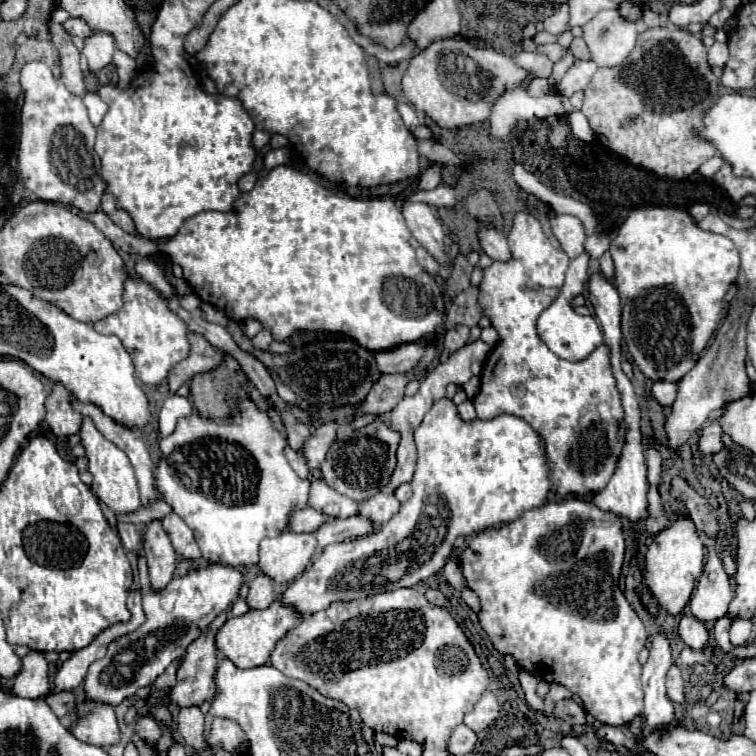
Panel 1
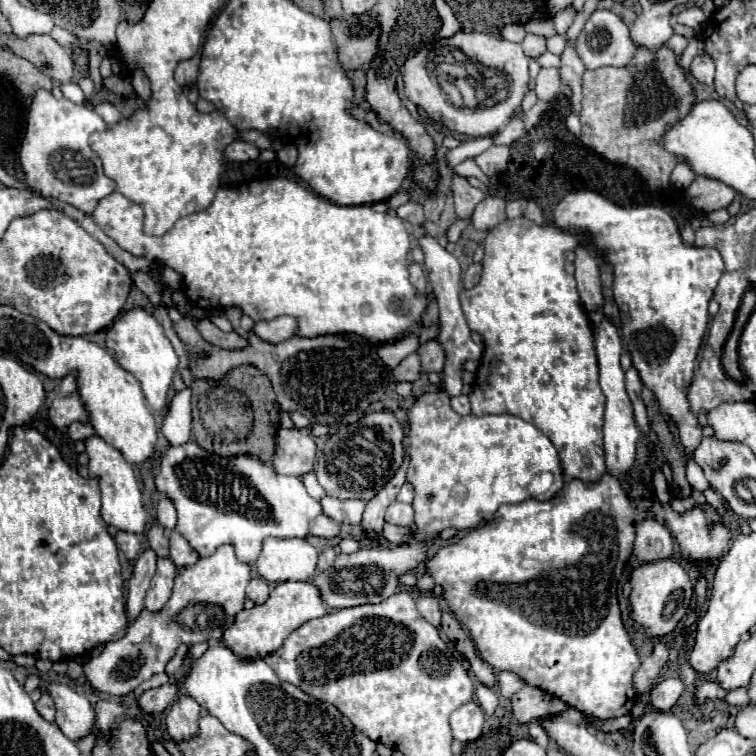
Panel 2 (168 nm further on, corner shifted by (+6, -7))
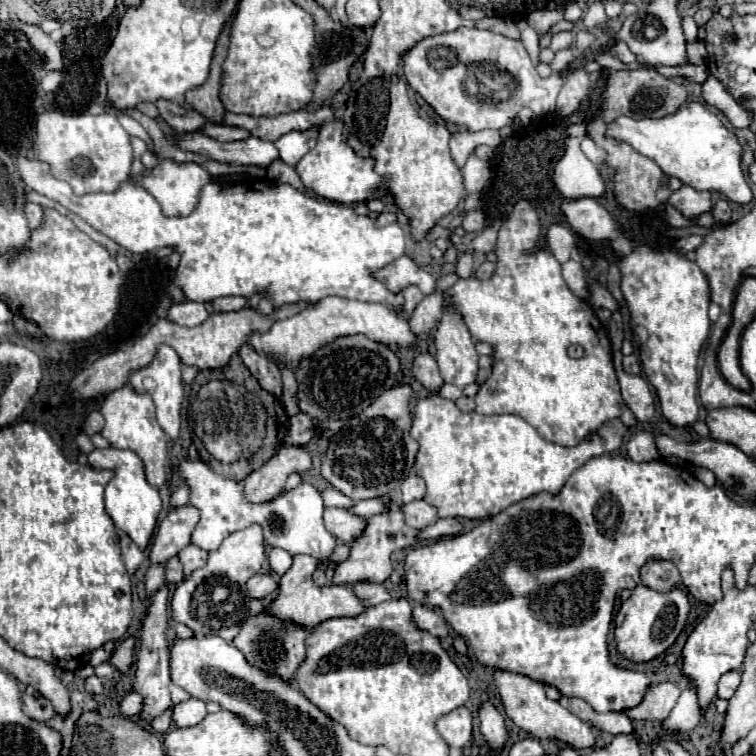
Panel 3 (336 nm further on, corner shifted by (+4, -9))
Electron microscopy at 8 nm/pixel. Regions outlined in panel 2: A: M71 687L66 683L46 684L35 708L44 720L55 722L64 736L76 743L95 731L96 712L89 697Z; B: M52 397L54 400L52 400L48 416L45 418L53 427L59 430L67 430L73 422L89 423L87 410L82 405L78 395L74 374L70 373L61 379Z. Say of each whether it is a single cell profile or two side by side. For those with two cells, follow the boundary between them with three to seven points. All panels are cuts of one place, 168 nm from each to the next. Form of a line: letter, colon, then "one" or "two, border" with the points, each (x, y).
A: two, border (44, 692), (53, 699), (55, 721)
B: one

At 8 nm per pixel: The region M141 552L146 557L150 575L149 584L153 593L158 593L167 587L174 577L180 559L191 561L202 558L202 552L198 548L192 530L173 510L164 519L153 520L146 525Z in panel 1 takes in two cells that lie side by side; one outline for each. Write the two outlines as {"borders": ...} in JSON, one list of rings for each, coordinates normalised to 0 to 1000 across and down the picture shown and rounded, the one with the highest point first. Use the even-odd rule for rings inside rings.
{"borders":[[[[229,675],[217,687],[213,687],[213,690],[214,698],[225,710],[230,728],[238,739],[253,742],[267,738],[267,730],[262,725],[254,701]]],[[[202,688],[193,694],[187,730],[196,746],[200,782],[209,784],[229,766],[238,741],[225,710],[214,698],[213,688]]]]}

